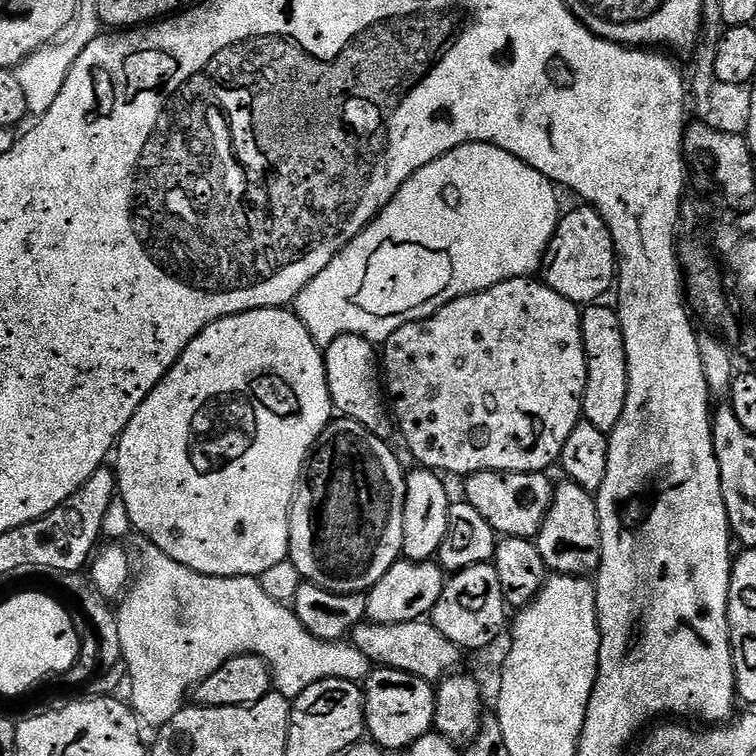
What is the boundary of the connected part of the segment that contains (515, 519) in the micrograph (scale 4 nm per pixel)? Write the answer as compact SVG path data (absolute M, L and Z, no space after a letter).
M475 472L463 481L463 499L470 506L474 506L474 510L478 510L478 514L482 514L482 518L486 518L486 522L490 522L492 529L501 537L517 536L532 540L539 534L548 508L552 505L554 484L548 478L542 472Z

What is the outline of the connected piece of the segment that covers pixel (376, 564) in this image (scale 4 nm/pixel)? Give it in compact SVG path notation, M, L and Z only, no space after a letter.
M347 418L333 419L322 430L312 447L312 455L304 466L290 514L290 564L304 575L309 584L317 584L337 596L355 592L367 593L369 588L401 559L402 522L406 506L406 472L400 467L393 445L378 438L358 422Z

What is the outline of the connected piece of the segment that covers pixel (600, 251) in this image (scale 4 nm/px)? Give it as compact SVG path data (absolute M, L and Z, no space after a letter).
M591 206L579 207L560 217L560 225L544 251L542 282L577 306L591 306L613 291L618 280L618 257L612 232L600 213Z

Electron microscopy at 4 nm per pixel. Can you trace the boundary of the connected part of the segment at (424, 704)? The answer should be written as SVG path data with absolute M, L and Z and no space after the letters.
M376 666L362 681L362 687L364 722L371 743L389 753L399 753L418 742L422 734L433 731L436 723L436 690L429 681L397 668Z

